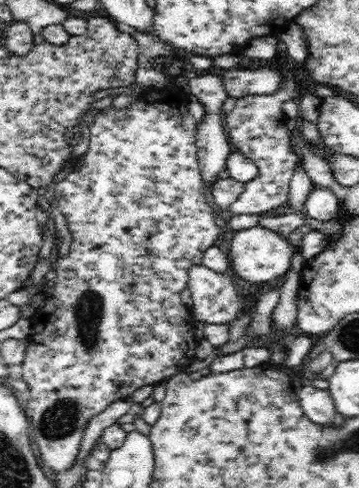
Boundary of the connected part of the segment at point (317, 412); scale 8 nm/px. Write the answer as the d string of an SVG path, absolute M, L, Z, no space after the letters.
M309 375L302 379L302 388L296 394L299 405L314 424L322 426L333 424L334 419L337 418L337 410L330 393L326 389L313 387L311 382L312 378Z

